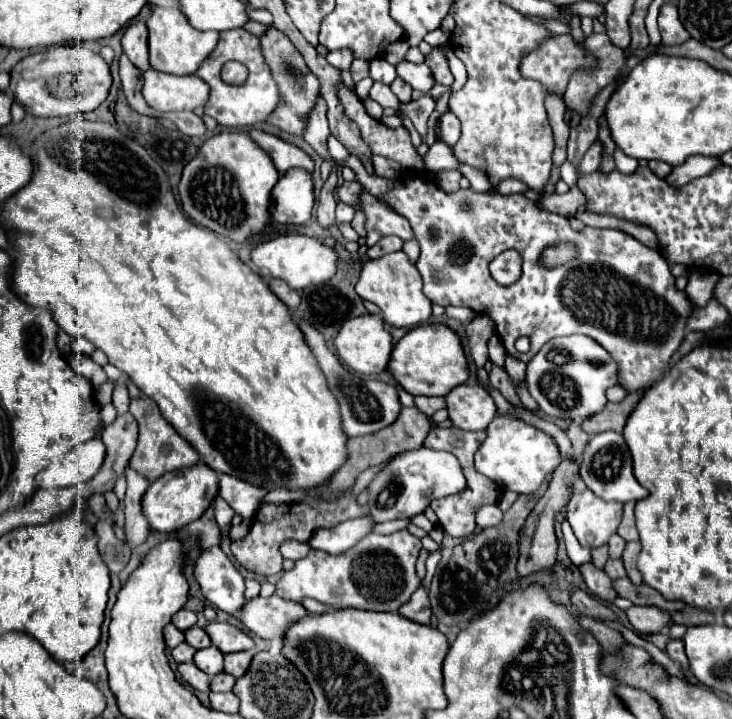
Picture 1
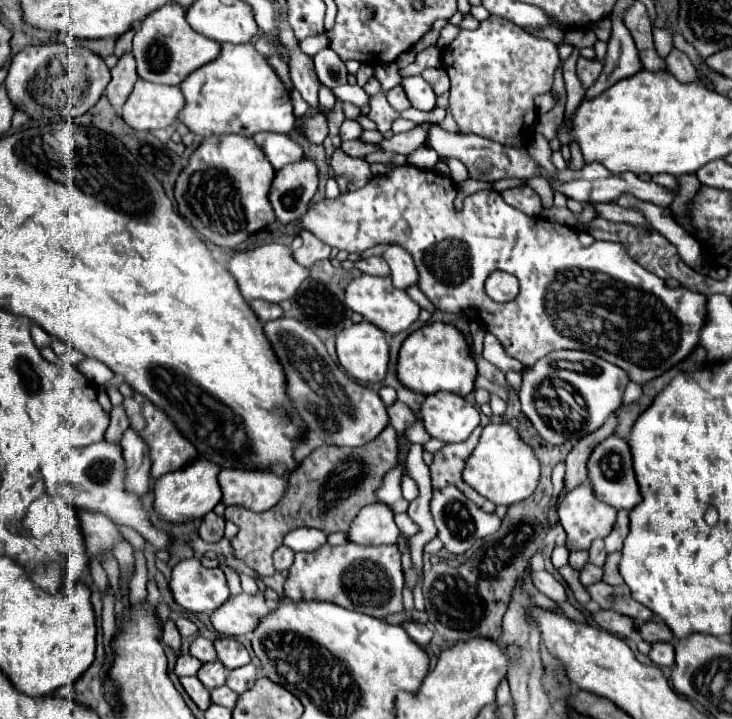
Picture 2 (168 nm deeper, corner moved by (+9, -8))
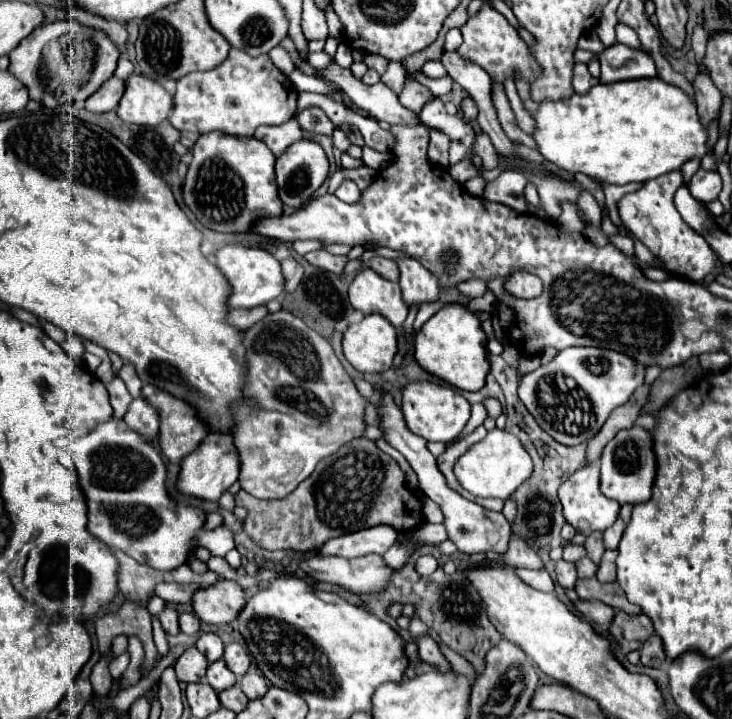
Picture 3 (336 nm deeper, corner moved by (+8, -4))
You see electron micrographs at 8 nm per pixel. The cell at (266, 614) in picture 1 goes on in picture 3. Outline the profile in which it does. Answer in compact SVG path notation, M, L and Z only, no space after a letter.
M219 580L193 594L193 610L207 624L229 624L237 620L245 592L233 580Z

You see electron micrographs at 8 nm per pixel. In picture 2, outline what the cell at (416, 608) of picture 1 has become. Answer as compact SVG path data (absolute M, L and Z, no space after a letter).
M408 620L408 622L404 622L402 626L404 626L404 630L410 634L410 638L412 638L414 642L418 642L420 646L426 646L426 644L430 642L430 638L432 638L430 628L426 628L424 624L420 624L420 622L416 622L416 620Z

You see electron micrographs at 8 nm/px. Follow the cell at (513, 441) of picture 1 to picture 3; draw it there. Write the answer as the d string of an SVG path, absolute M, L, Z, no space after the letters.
M493 428L485 440L473 444L453 466L453 472L459 480L459 484L471 492L473 496L485 496L485 498L509 498L533 472L533 462L525 448L521 446L519 438L509 434L507 430Z

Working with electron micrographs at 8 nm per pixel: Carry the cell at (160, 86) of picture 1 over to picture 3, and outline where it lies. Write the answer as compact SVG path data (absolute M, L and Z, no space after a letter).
M133 74L125 80L125 92L117 116L129 124L161 124L173 108L173 96L155 80Z

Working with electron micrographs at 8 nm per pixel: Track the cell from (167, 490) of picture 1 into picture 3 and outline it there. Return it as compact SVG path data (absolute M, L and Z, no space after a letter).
M207 434L199 448L183 458L181 476L177 482L179 492L187 496L197 496L205 500L219 500L219 496L231 488L231 484L239 478L239 458L237 448L233 446L233 434Z

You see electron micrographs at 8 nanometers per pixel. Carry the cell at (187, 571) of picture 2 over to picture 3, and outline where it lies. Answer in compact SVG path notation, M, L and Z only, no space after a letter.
M161 582L155 586L155 594L163 600L163 602L171 602L171 604L183 604L183 602L191 602L191 596L195 594L195 590L201 588L199 584L177 584L177 582Z

